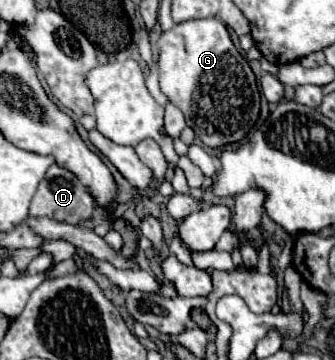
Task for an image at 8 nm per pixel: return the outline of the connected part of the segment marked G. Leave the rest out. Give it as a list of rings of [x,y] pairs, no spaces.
[[[217,17],[189,19],[161,33],[159,47],[159,83],[169,101],[183,111],[187,125],[199,141],[209,147],[241,141],[259,117],[261,95],[255,75],[235,49],[227,27]]]

